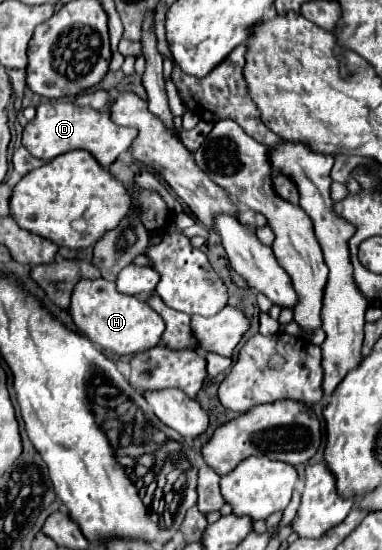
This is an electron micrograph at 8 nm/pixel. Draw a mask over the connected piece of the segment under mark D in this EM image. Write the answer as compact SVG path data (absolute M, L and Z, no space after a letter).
M61 98L44 102L37 106L35 118L23 128L21 144L35 156L45 162L57 158L59 154L65 154L69 150L89 150L93 158L103 166L109 168L121 152L127 152L137 132L133 128L117 126L111 122L109 112L97 112L93 108L79 108L73 104L73 100Z

